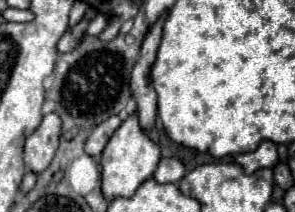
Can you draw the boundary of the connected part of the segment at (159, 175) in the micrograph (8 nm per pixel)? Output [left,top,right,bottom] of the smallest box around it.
[154,157,186,183]

